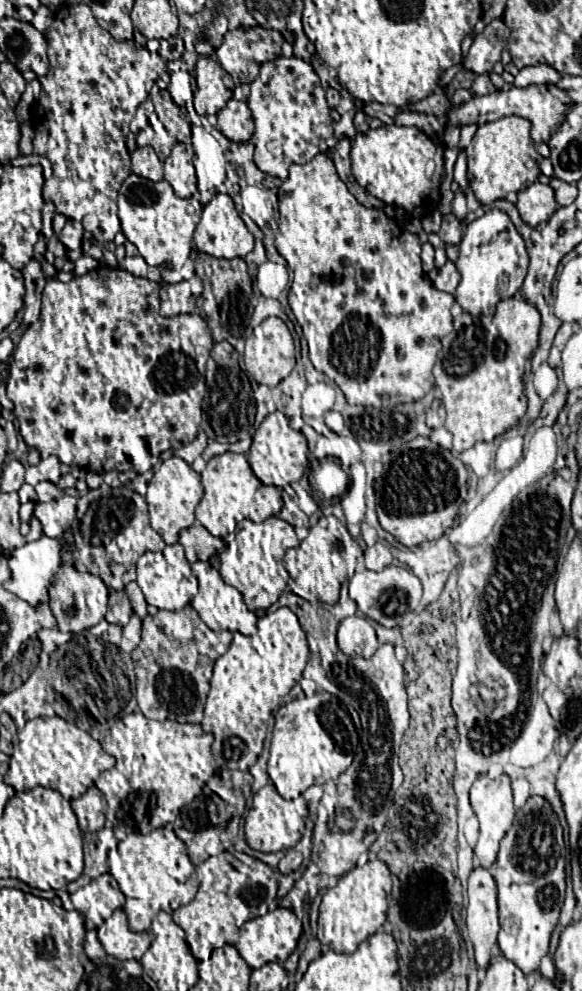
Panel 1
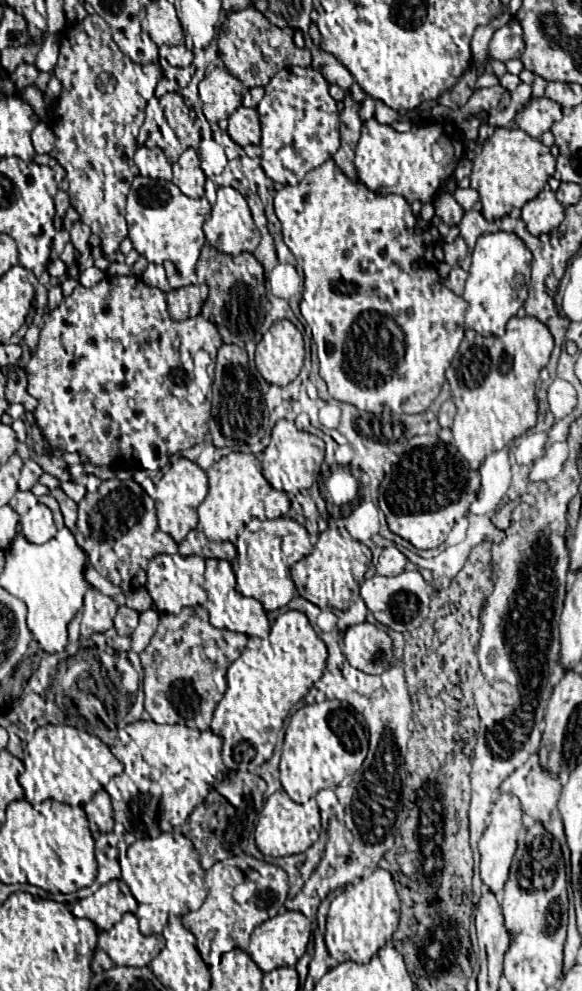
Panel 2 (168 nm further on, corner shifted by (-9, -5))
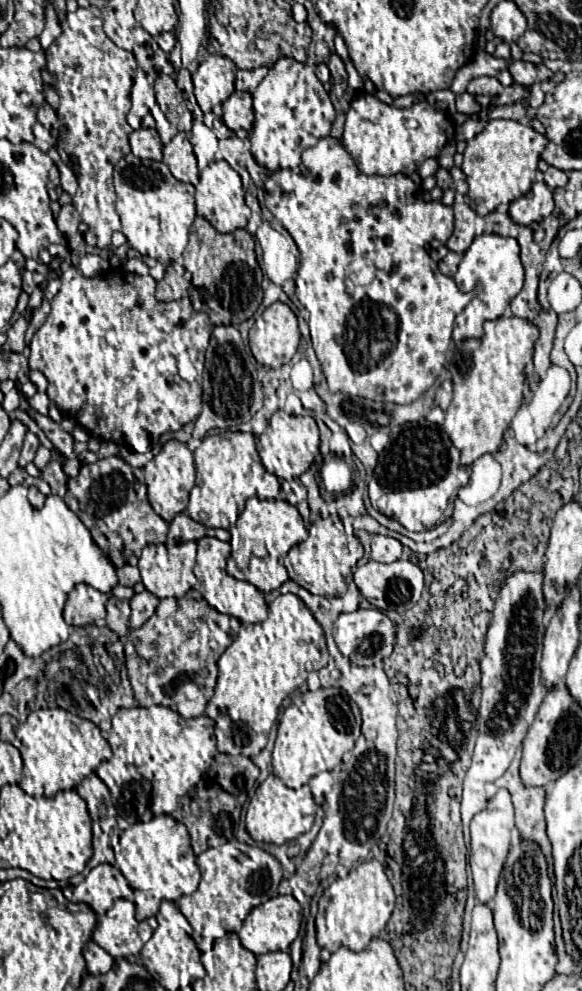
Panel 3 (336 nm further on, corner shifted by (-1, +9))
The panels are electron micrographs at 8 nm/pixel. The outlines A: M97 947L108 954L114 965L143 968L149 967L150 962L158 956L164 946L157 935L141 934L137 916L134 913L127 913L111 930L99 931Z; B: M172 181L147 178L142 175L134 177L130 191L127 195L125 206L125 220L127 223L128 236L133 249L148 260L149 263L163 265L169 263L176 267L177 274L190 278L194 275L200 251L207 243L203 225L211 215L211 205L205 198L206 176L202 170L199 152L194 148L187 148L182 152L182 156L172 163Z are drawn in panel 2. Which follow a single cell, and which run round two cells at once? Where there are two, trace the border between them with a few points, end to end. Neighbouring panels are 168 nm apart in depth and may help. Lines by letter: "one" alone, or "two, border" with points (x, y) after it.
A: one
B: two, border (170, 181), (190, 197), (204, 197)

